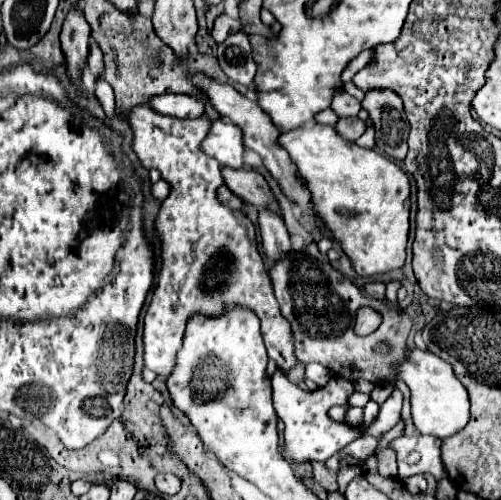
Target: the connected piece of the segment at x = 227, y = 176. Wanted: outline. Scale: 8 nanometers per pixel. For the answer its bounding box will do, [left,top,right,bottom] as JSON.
[223,167,281,211]

